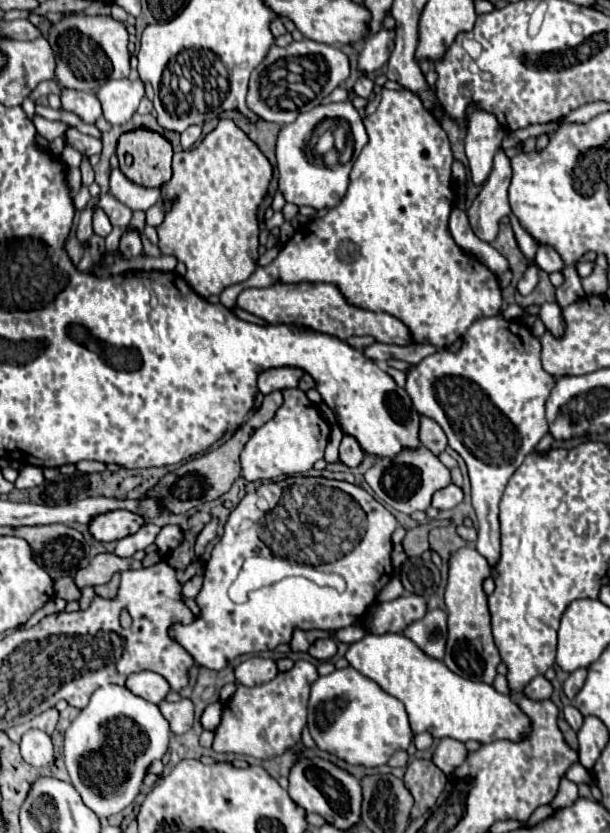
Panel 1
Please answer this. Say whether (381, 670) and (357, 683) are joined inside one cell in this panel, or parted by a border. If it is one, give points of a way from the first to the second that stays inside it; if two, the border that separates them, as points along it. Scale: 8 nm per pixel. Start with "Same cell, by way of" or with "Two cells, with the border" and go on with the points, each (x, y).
Two cells, with the border (350, 665), (363, 674), (363, 676), (376, 682), (376, 685), (379, 685), (380, 689), (384, 690), (384, 693), (398, 698), (403, 704)

